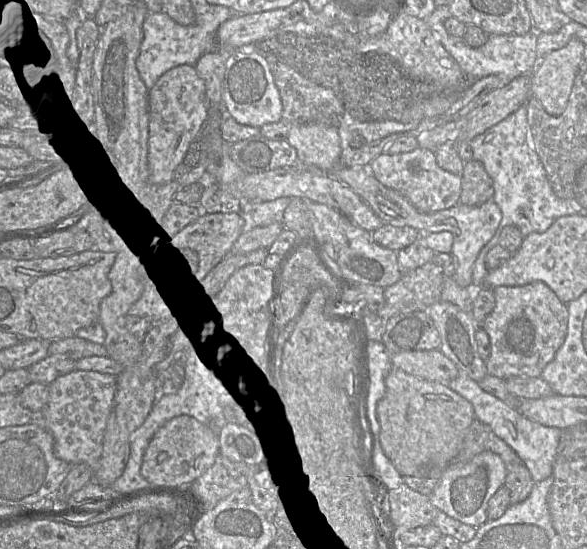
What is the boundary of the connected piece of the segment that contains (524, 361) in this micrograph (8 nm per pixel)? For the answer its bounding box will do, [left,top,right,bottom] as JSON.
[482,282,568,379]

